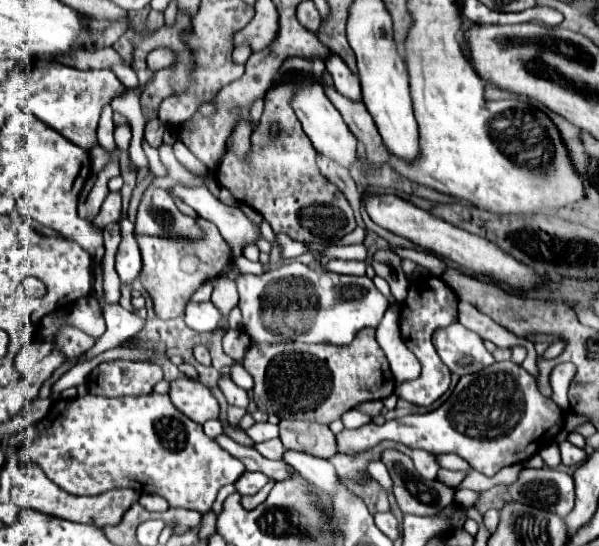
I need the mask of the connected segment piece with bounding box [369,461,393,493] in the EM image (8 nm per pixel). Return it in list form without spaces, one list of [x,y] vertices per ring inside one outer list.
[[[381,461],[369,465],[369,475],[381,485],[381,489],[383,489],[385,493],[391,493],[391,491],[393,491],[393,489],[391,489],[391,477],[387,477],[387,469],[385,469],[385,465],[383,465]]]

